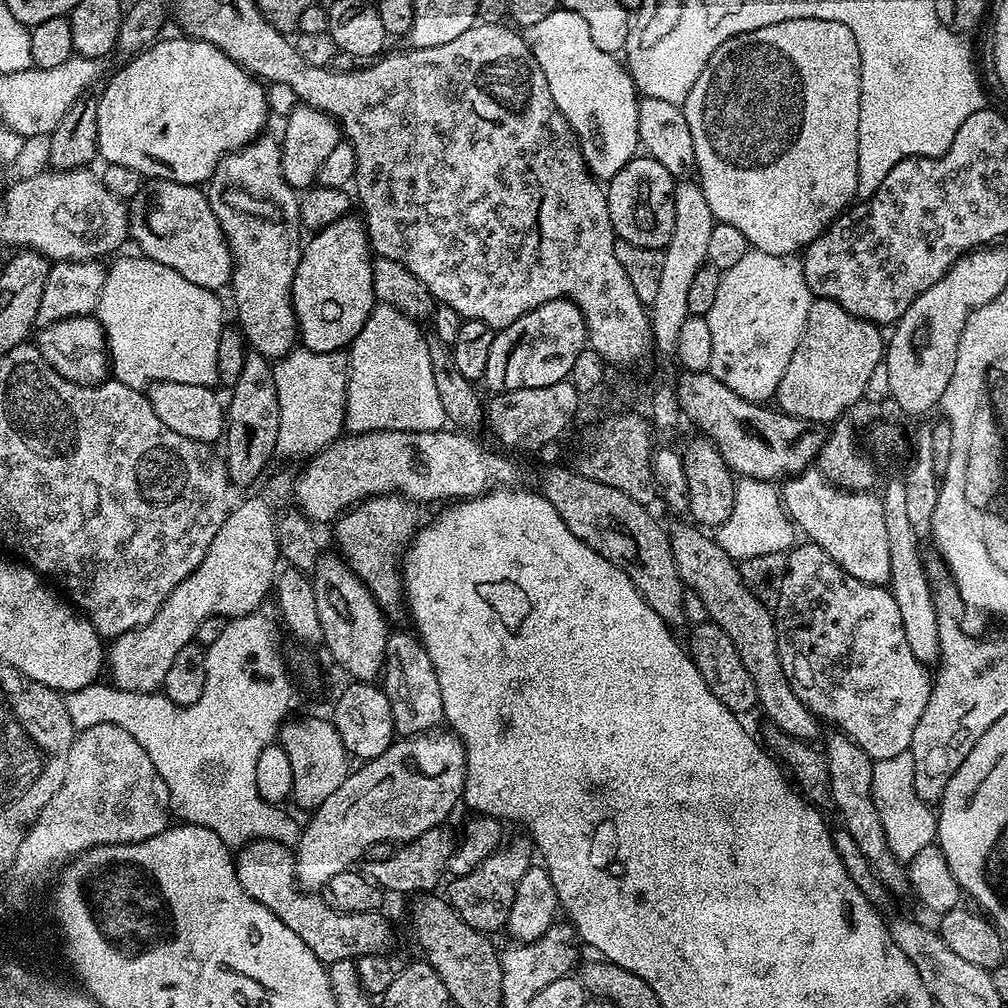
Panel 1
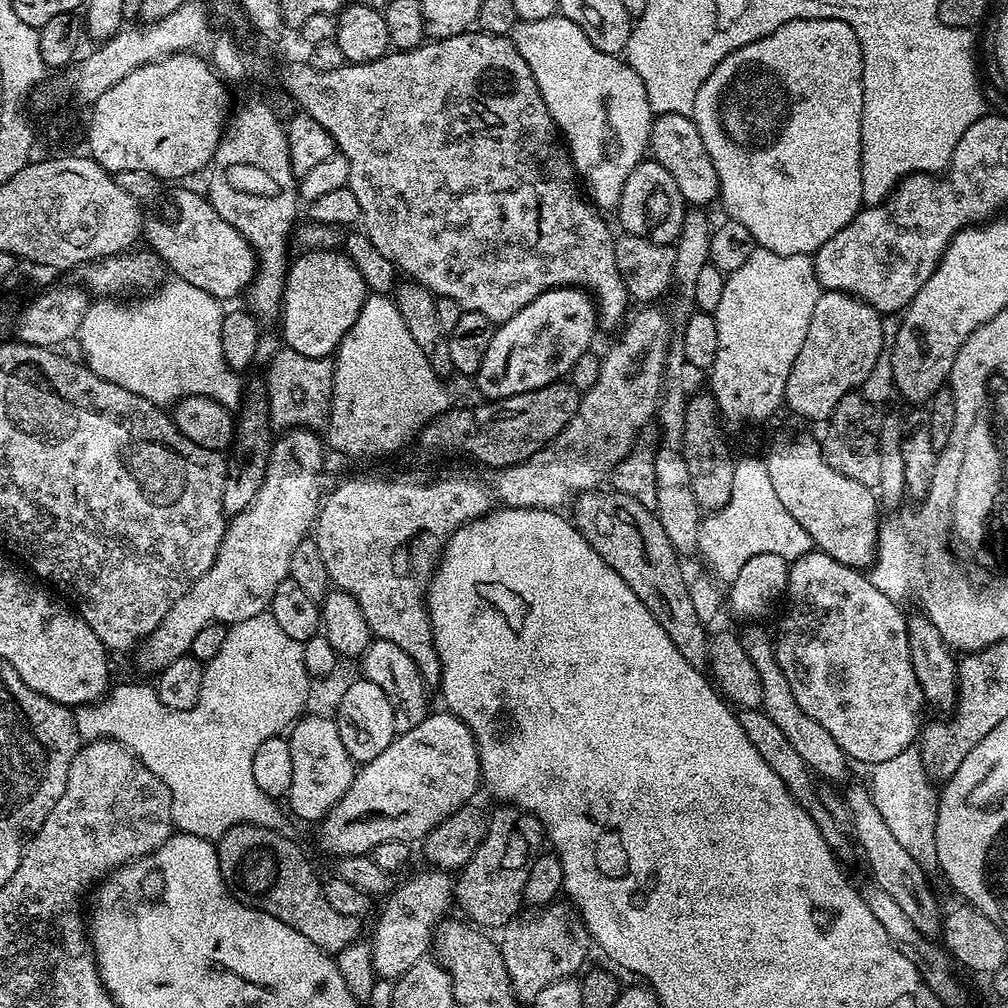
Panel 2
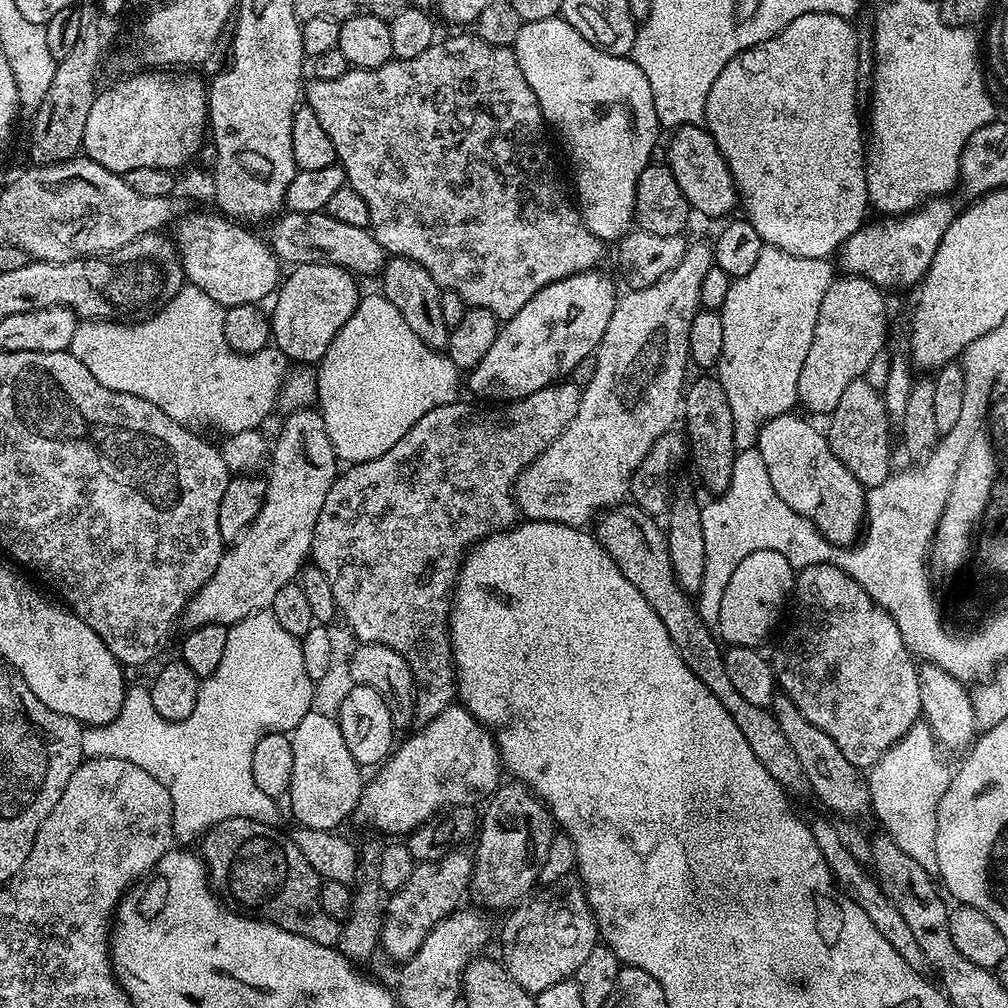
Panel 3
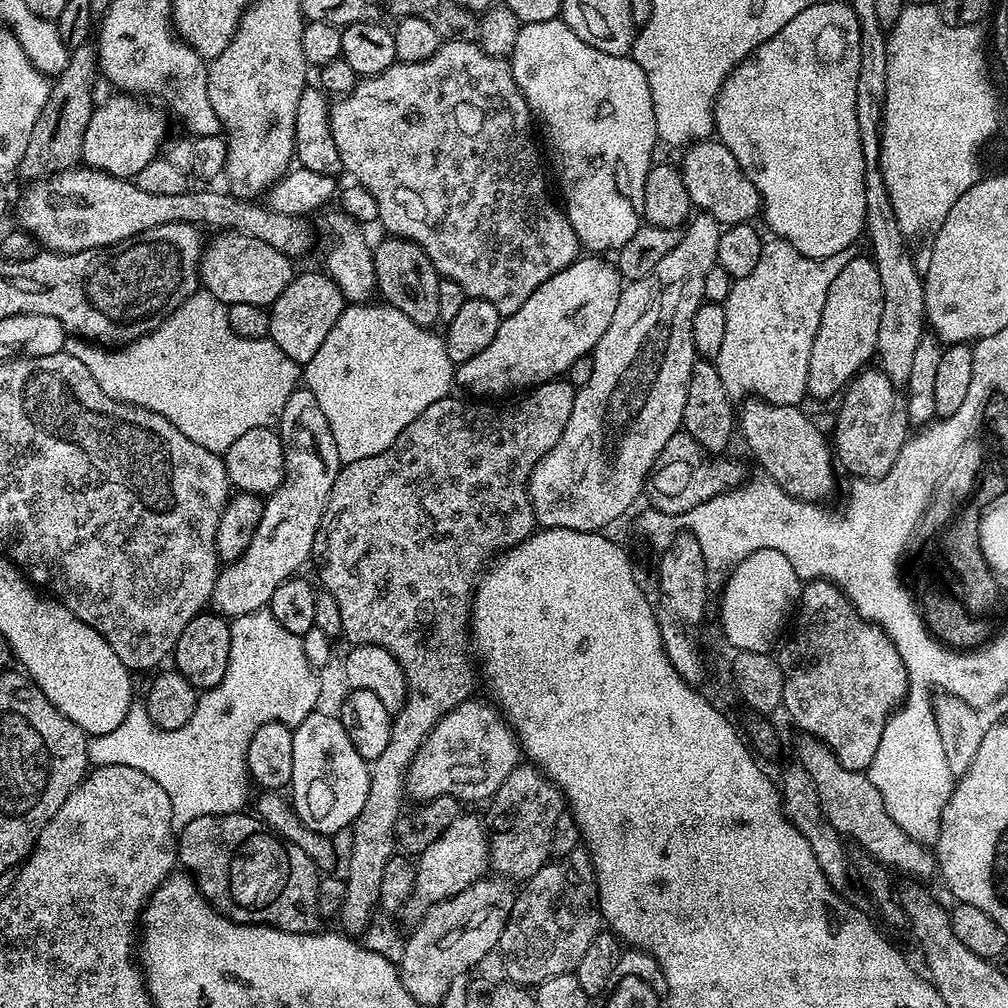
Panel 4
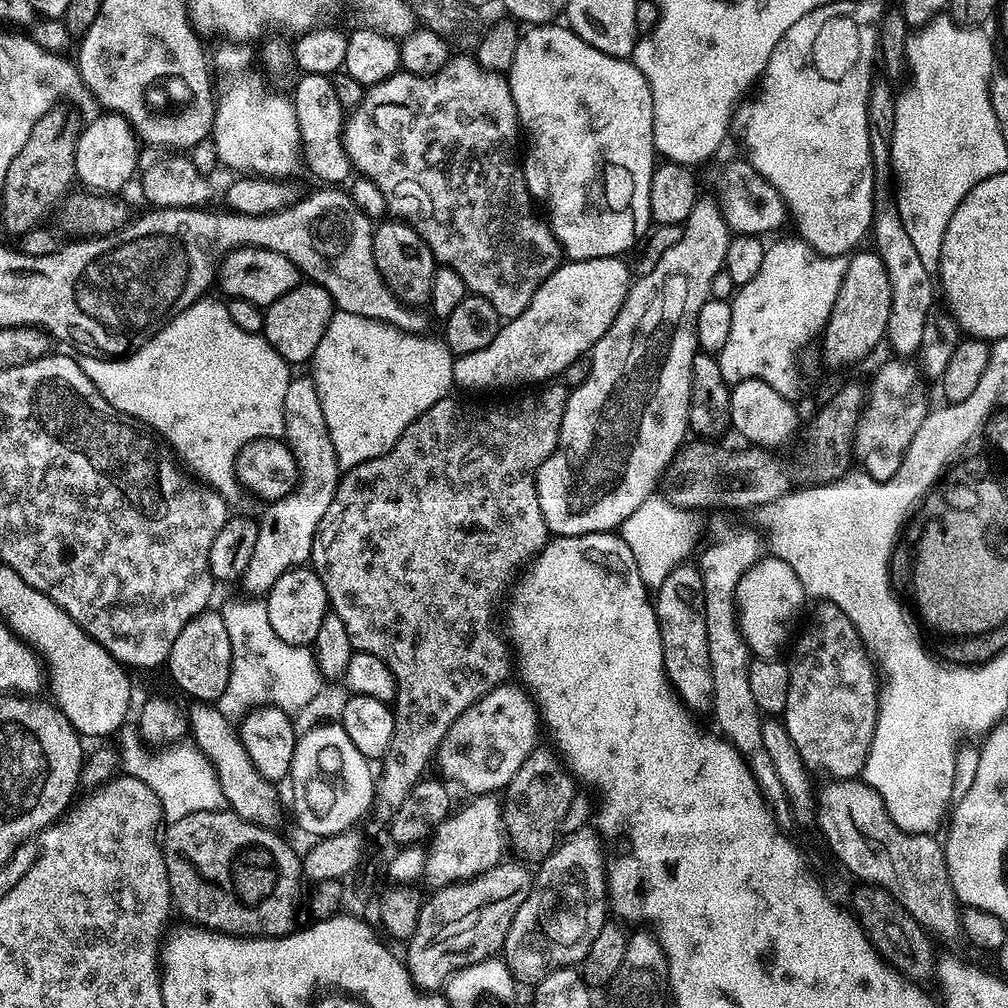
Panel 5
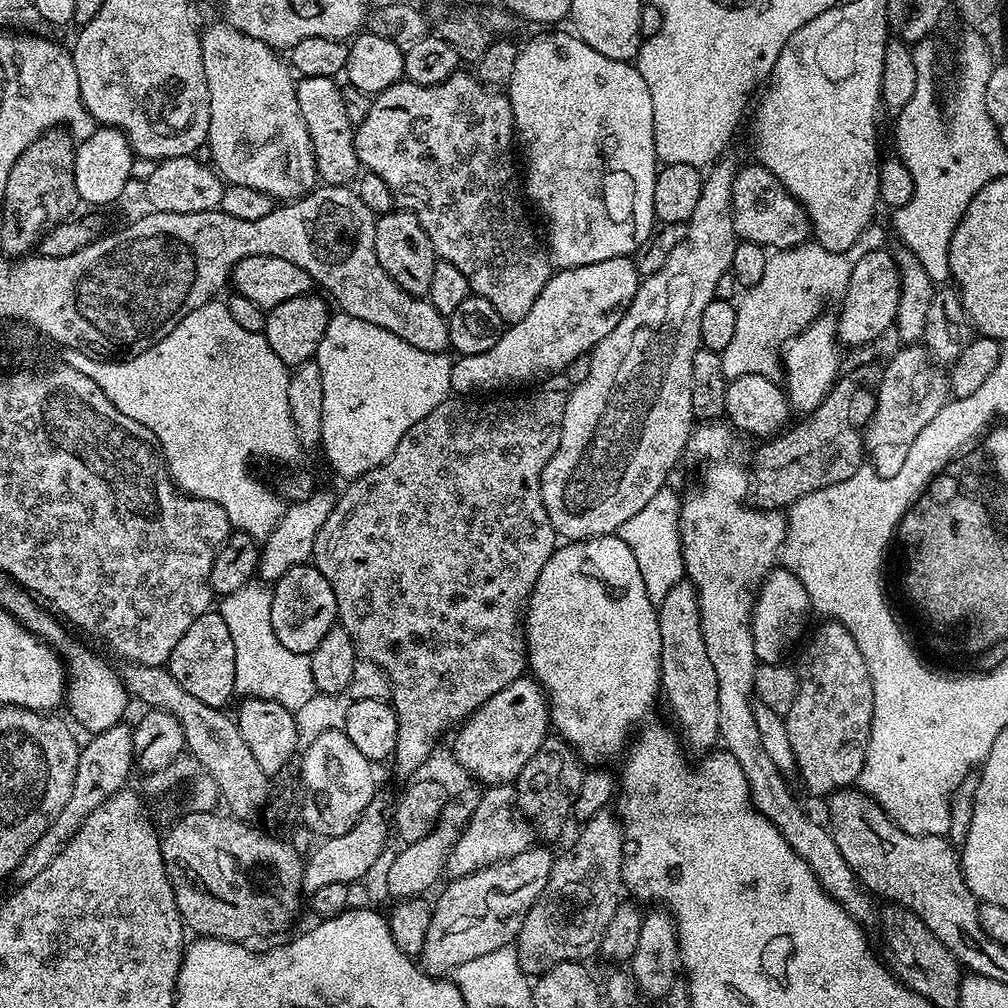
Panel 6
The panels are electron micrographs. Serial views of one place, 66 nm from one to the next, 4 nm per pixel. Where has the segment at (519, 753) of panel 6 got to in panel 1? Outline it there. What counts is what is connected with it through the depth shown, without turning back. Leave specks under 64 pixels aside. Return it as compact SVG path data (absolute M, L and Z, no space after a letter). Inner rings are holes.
M433 730L411 738L396 738L378 758L365 760L360 769L349 771L348 777L311 813L303 825L300 840L294 849L296 883L305 890L320 890L334 874L349 871L355 860L363 861L374 842L407 842L417 840L426 830L441 827L444 819L461 803L466 778L464 744L448 730Z

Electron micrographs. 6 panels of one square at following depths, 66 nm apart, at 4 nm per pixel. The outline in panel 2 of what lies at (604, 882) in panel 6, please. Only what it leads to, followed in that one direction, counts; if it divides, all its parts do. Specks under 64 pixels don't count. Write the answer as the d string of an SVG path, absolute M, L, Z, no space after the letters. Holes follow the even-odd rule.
M553 902L541 907L525 920L513 919L511 924L505 924L502 929L504 937L498 940L500 953L502 962L506 962L506 974L517 1001L531 1002L538 994L542 994L542 990L546 990L546 986L554 986L554 982L575 977L585 967L584 959L590 949L588 931L571 903L560 903Z

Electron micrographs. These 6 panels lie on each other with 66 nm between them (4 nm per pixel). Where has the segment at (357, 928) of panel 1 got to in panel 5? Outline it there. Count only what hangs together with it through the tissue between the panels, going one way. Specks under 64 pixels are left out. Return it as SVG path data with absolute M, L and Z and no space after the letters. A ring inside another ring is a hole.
M231 810L195 812L194 814L186 814L186 818L178 818L177 820L171 821L171 823L163 829L162 847L175 907L177 909L181 908L181 910L188 915L188 918L192 918L192 915L196 912L197 918L195 917L195 919L199 921L201 925L217 932L228 932L232 936L288 936L292 932L297 931L298 923L296 924L296 919L300 916L300 908L302 912L302 901L306 896L306 888L304 892L306 875L301 853L299 851L296 853L280 835L281 833L279 831L246 822L238 813Z

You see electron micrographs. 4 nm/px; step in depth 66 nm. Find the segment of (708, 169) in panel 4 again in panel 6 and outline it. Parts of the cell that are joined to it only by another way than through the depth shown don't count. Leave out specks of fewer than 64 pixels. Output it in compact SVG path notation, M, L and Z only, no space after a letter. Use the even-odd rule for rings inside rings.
M759 162L741 167L732 183L732 225L740 240L764 245L768 250L795 248L810 236L810 224L800 203Z

